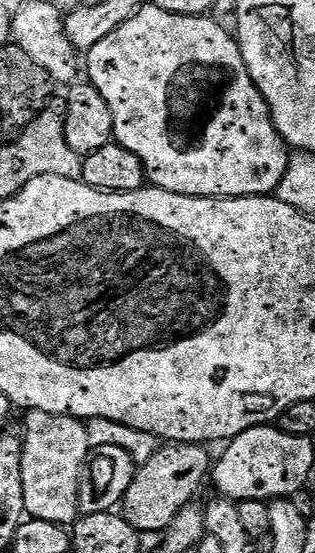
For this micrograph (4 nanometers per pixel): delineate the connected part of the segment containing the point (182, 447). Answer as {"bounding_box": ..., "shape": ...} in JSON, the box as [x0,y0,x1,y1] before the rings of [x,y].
{"bounding_box":[122,442,210,532],"shape":[[[177,442],[161,445],[146,464],[132,475],[130,488],[126,488],[122,503],[122,518],[137,532],[156,530],[163,532],[189,505],[210,474],[210,458],[203,445],[194,442]]]}

